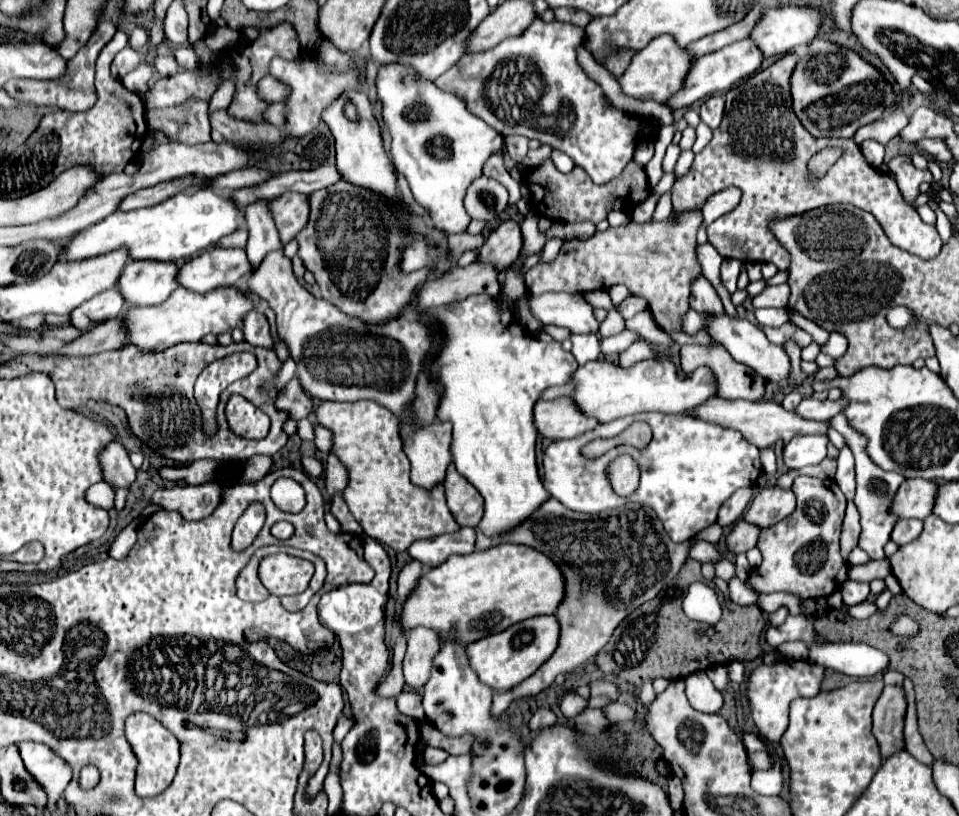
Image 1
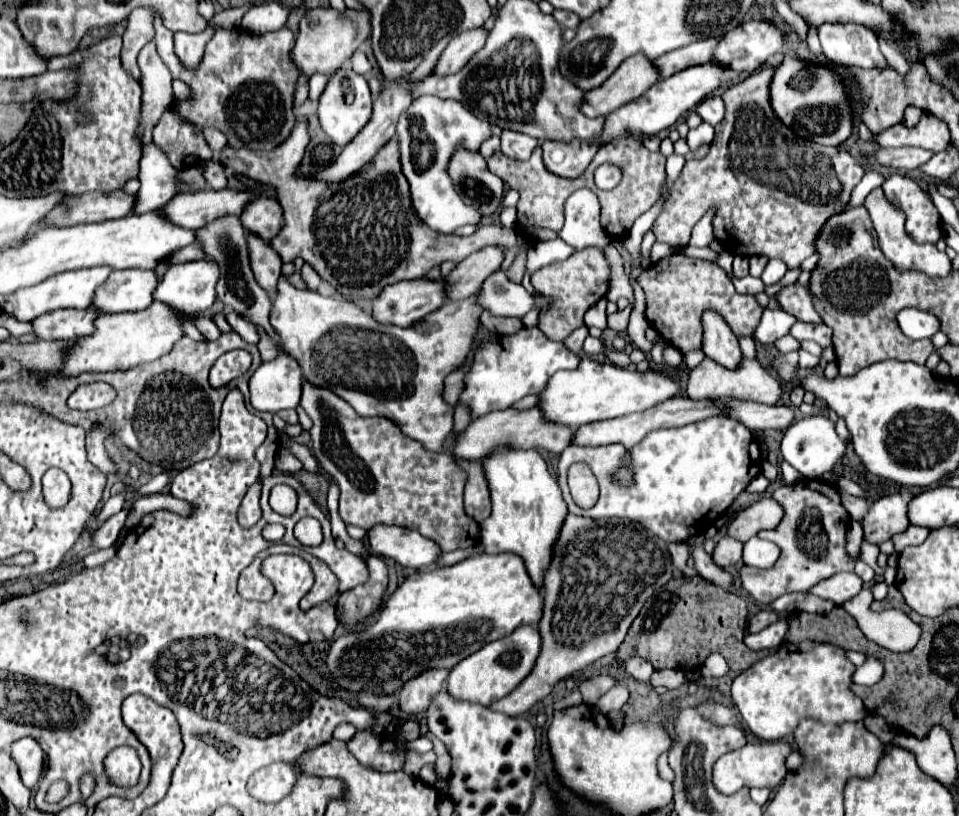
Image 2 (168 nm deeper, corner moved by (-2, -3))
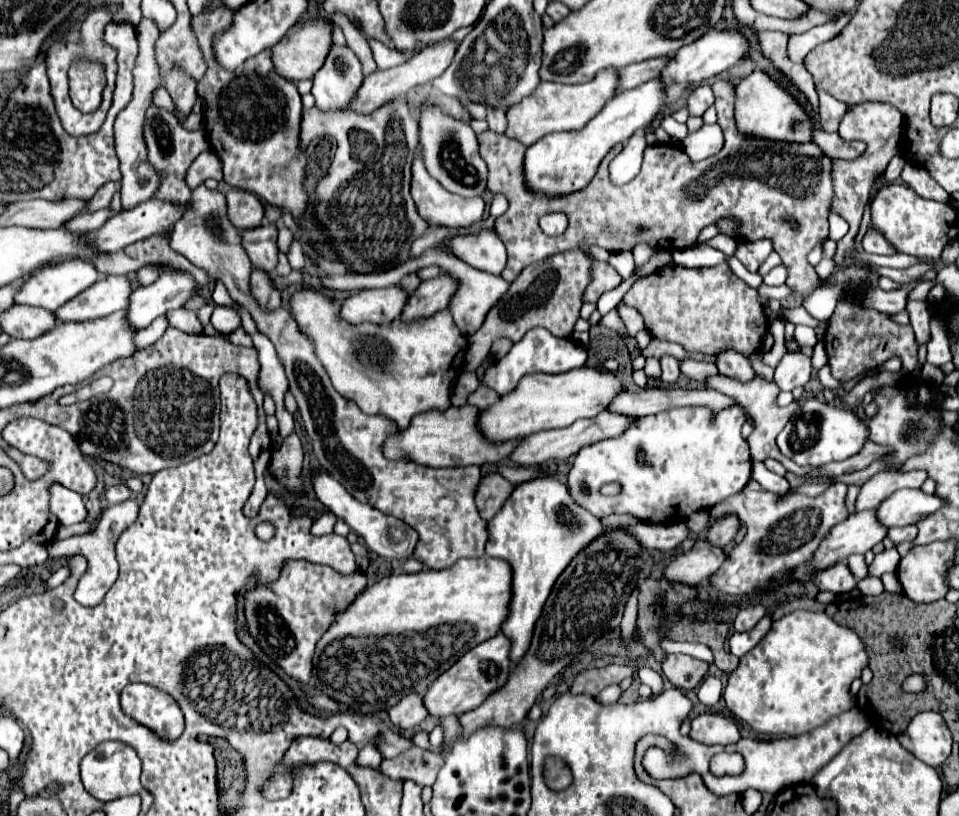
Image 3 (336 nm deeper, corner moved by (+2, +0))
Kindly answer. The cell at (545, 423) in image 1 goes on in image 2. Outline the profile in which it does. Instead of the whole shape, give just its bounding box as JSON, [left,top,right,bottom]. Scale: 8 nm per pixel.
[454,406,574,460]

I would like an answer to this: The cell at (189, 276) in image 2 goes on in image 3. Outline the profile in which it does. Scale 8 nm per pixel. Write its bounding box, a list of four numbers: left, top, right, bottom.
[126,271,196,329]

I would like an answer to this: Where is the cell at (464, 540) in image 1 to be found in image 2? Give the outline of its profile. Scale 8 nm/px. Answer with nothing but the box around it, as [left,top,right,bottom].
[368,526,442,568]

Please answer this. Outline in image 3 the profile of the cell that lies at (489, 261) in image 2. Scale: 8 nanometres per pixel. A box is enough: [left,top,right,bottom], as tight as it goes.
[400,273,458,323]

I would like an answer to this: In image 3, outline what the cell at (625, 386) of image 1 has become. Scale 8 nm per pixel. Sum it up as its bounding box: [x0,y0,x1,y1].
[478,367,622,443]

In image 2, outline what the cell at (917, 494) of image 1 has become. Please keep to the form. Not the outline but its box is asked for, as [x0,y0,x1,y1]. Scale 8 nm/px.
[862,488,914,544]

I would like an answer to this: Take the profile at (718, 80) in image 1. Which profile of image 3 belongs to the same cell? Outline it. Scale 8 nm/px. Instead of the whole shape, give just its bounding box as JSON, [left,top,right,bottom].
[524,79,666,197]

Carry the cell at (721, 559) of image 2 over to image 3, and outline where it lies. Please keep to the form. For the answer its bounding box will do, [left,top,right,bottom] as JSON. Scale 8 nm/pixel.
[664,537,726,587]

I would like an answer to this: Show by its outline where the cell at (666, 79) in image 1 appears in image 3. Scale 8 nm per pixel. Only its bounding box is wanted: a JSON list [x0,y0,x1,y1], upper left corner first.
[504,69,618,147]

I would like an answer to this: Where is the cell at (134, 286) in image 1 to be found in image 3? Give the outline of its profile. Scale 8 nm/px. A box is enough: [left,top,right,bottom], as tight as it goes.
[54,275,132,321]

